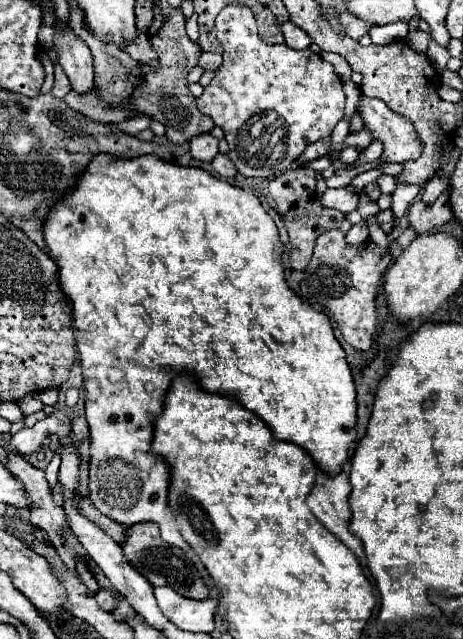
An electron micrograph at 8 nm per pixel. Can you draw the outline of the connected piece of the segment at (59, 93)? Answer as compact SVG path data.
M55 65L55 85L53 85L53 95L57 99L63 99L71 91L69 79L65 79L65 71L61 71L61 65Z

